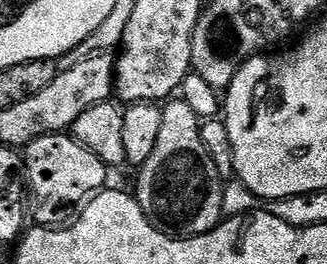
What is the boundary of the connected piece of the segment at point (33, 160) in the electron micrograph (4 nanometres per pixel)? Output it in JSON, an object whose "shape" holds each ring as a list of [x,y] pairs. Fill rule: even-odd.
{"shape":[[[50,133],[25,146],[26,173],[27,181],[31,184],[34,224],[39,227],[63,227],[72,220],[80,206],[90,201],[108,184],[109,166],[97,159],[97,155],[93,155],[93,151],[75,140],[74,136]]]}

